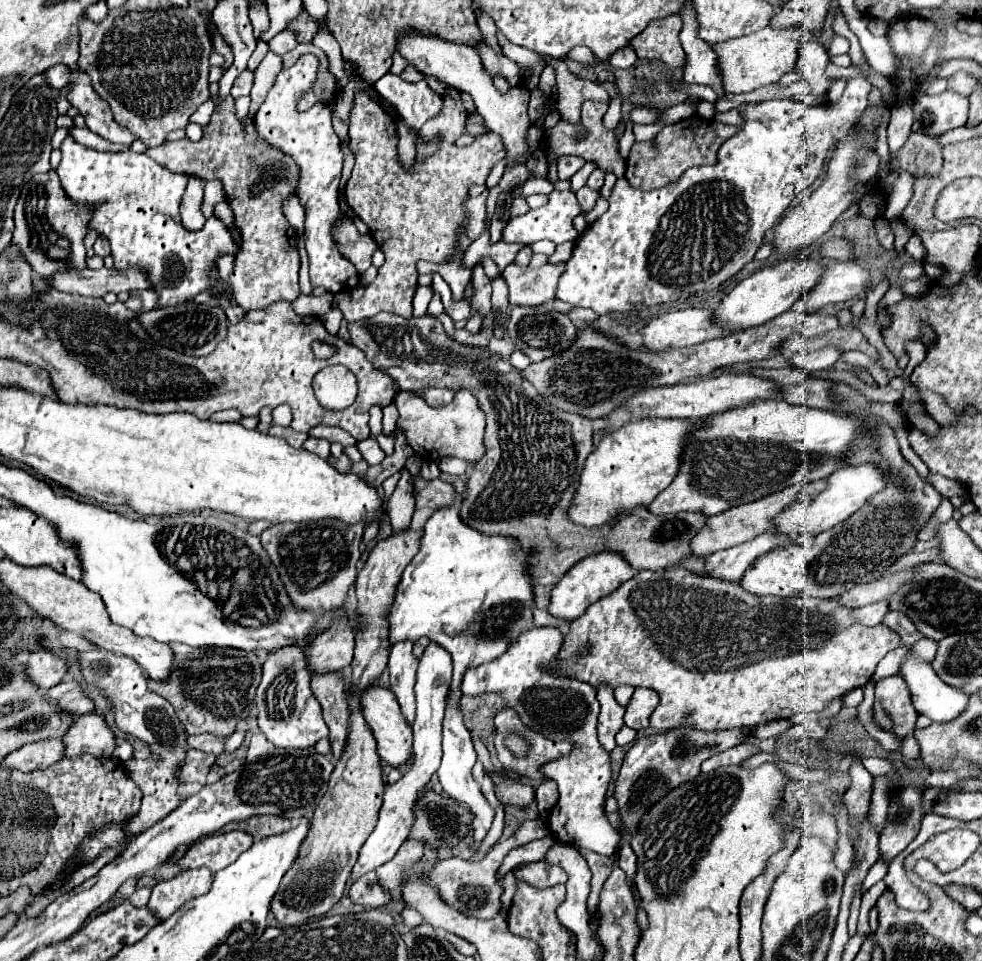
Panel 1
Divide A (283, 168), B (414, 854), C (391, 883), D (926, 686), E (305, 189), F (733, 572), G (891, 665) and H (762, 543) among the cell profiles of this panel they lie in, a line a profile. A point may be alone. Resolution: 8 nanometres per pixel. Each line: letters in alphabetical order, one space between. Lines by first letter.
A
B C
D
E
F H
G

